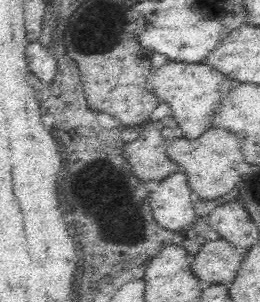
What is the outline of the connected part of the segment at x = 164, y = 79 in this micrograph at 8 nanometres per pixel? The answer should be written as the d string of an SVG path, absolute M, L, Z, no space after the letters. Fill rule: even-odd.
M168 63L156 69L148 79L148 91L160 97L162 103L170 106L171 114L177 121L178 135L192 140L200 137L207 129L213 127L216 112L221 106L222 99L238 85L239 81L232 81L216 68L200 64Z

